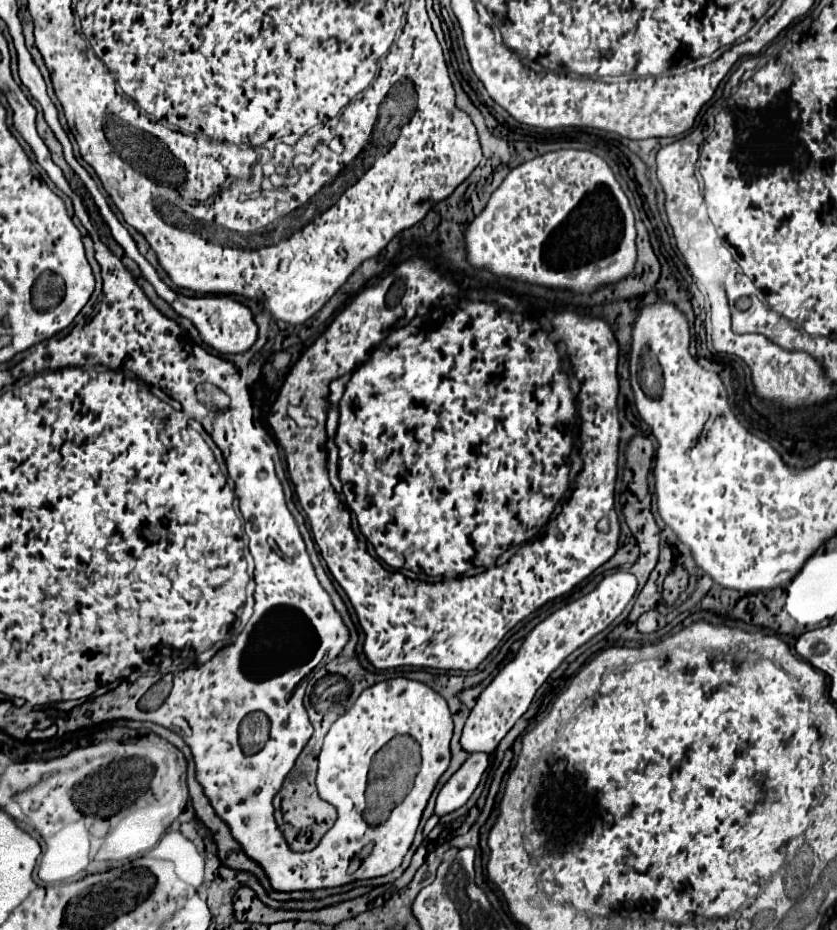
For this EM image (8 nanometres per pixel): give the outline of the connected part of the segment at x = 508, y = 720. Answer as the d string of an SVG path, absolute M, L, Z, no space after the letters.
M617 571L617 573L611 573L607 577L601 579L601 583L587 595L563 605L561 609L553 611L549 617L545 617L541 623L537 623L523 639L521 643L521 649L517 651L517 655L513 657L513 661L509 661L507 665L503 665L497 675L493 677L493 681L481 691L475 707L471 709L471 715L467 717L467 723L463 727L463 735L461 735L461 747L469 753L477 753L477 751L485 751L485 753L491 753L497 743L507 735L507 731L515 725L515 721L529 709L531 705L531 699L535 695L535 691L545 683L545 679L575 651L579 649L583 643L587 643L591 637L595 637L597 633L601 633L615 617L619 617L623 613L623 609L627 607L627 603L633 599L635 595L635 589L637 589L637 579L635 575L631 575L629 571Z

